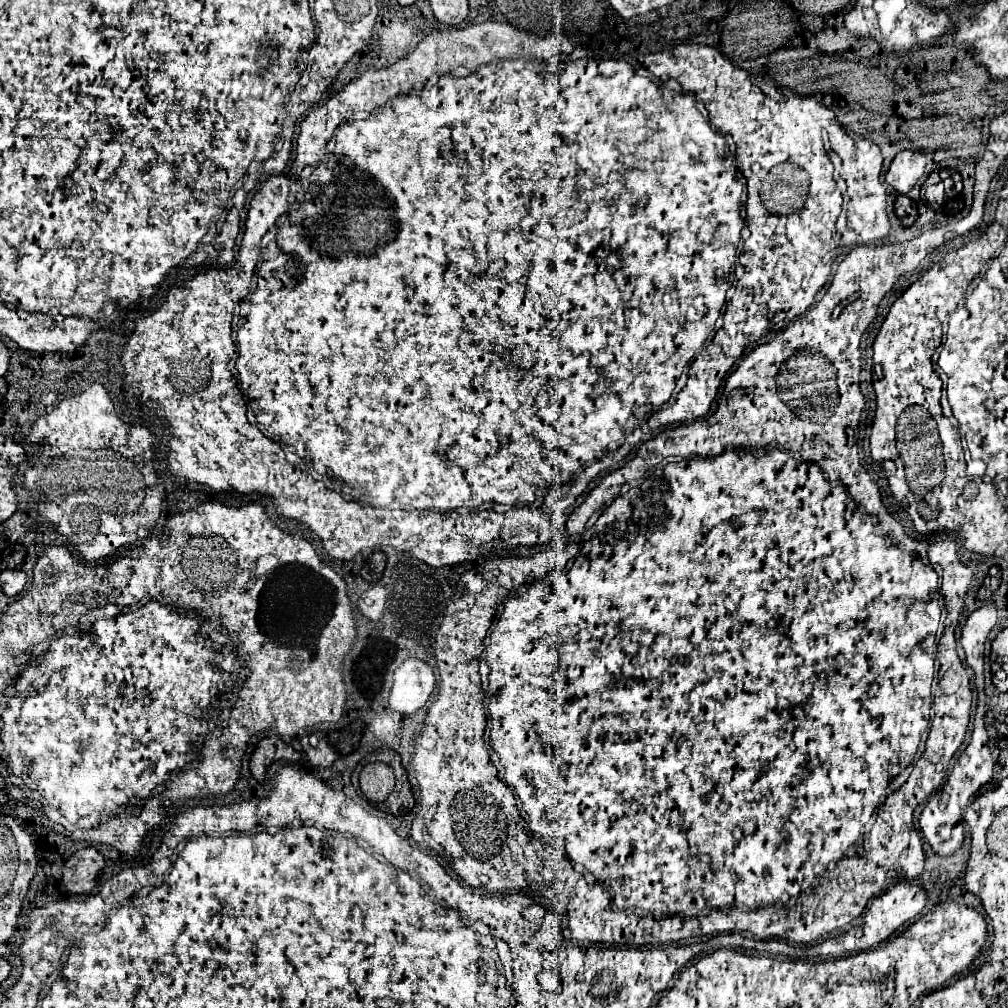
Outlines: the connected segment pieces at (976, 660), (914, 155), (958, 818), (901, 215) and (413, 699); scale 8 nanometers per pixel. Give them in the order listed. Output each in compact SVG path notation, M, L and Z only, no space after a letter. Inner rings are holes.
M986 604L982 608L978 608L976 612L970 614L970 618L966 620L964 628L962 628L962 638L960 644L966 652L966 662L968 666L974 670L974 682L976 690L992 690L986 688L986 676L984 676L984 644L986 638L990 634L990 630L996 624L996 606Z
M898 152L896 158L892 160L888 172L886 172L886 182L900 194L908 194L918 178L924 174L926 166L926 156L920 152Z
M972 732L972 740L966 746L966 750L956 758L952 774L948 776L946 784L928 800L928 804L920 812L920 820L918 820L920 832L936 854L950 856L962 846L962 842L964 842L962 814L964 814L966 806L974 800L974 796L992 780L996 762L998 762L998 758L996 758L998 754L994 754L994 752L996 752L996 748L986 738L986 732Z
M900 194L897 196L894 210L904 227L910 227L918 218L918 210L914 207L914 202L908 196Z
M410 658L394 672L390 708L402 714L414 714L428 702L434 686L436 678L432 668L422 660Z

